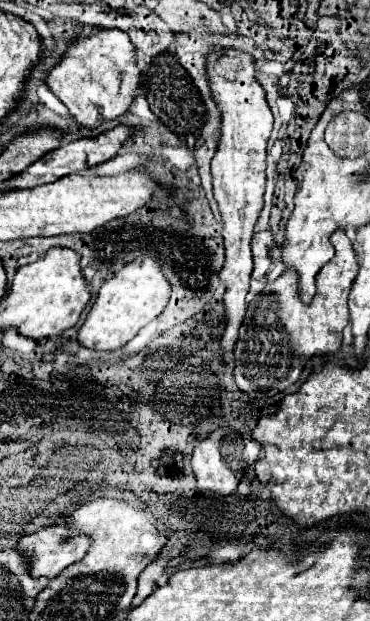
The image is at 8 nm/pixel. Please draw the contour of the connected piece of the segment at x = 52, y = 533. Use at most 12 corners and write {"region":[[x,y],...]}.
{"region":[[54,524],[18,540],[32,576],[56,578],[90,538]]}

